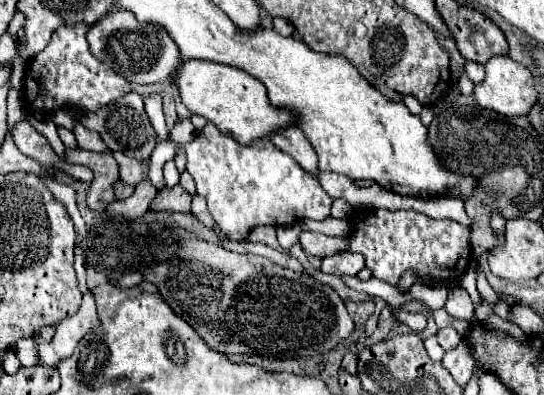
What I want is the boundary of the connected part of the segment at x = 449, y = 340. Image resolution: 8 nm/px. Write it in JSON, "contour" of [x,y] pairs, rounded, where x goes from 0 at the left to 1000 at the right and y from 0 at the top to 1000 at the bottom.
{"contour":[[[814,830],[814,835],[807,835],[803,856],[807,856],[807,871],[811,871],[818,886],[833,886],[833,881],[844,871],[844,861],[847,861],[847,851],[844,851],[833,830]]]}

